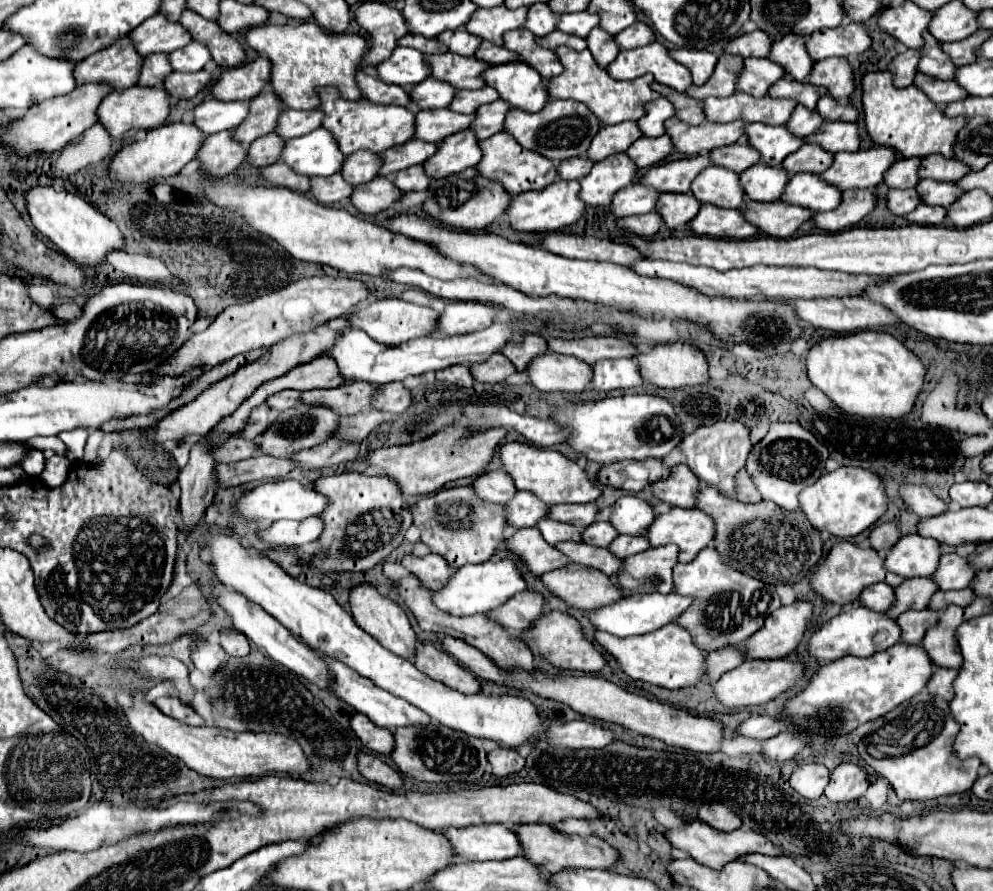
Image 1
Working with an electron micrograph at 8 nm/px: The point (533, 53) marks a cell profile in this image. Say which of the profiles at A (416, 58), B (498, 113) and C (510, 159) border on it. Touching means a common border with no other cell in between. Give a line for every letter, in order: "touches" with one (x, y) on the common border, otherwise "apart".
A: apart
B: apart
C: apart

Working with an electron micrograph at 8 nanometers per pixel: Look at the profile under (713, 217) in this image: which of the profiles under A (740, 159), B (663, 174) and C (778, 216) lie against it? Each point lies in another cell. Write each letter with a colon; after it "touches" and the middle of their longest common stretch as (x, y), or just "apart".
A: apart
B: apart
C: touches (748, 221)

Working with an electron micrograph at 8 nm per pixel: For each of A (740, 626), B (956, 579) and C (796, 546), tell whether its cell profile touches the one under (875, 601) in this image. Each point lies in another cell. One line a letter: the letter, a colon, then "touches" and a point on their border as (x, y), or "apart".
A: apart
B: apart
C: apart

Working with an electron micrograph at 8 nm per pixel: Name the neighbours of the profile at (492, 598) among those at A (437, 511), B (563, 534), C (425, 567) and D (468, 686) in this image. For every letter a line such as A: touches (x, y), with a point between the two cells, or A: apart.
A: touches (472, 563)
B: apart
C: touches (444, 583)
D: apart

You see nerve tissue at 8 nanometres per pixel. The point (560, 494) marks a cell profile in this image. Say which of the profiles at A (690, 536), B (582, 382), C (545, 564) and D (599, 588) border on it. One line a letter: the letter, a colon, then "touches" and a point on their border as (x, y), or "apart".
A: apart
B: apart
C: apart
D: apart

